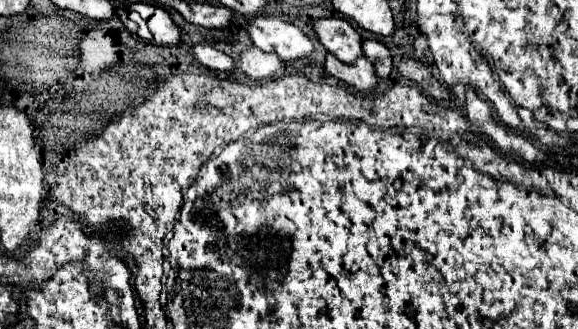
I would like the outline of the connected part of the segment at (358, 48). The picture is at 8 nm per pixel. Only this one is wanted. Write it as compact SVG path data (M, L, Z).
M322 18L316 20L314 30L324 44L324 48L338 60L352 64L362 58L362 36L352 28L348 20L342 18Z

